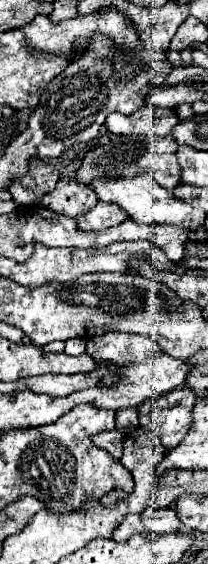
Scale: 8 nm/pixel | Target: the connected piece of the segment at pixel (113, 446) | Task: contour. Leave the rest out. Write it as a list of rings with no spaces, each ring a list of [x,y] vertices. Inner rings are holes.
[[[111,430],[111,432],[101,432],[97,438],[95,438],[95,444],[103,446],[115,460],[121,458],[121,452],[123,452],[123,434],[117,432],[117,430]]]

